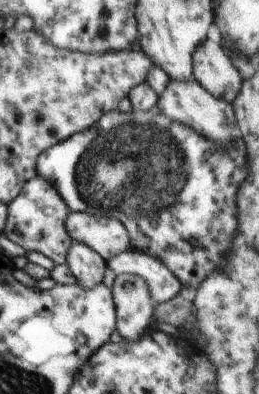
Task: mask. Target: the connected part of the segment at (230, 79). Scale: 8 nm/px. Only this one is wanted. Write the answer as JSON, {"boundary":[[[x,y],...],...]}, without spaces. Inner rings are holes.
{"boundary":[[[208,39],[193,54],[193,79],[209,94],[230,104],[240,93],[243,80],[222,44]]]}

